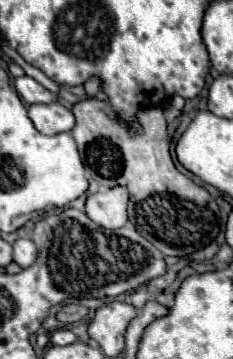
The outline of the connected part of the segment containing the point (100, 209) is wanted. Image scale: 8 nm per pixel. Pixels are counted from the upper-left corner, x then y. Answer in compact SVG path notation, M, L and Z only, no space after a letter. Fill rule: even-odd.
M112 187L86 199L86 215L104 229L120 229L128 223L128 189Z

